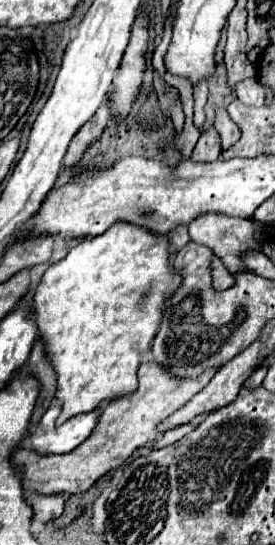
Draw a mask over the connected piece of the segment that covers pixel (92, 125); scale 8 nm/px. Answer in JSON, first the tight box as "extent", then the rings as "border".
{"extent":[63,102,109,170],"border":[[[105,102],[101,106],[101,110],[97,110],[95,118],[91,118],[79,132],[77,136],[73,138],[73,142],[69,144],[69,150],[65,154],[65,160],[63,160],[63,166],[65,170],[71,170],[73,166],[79,166],[81,162],[81,156],[85,154],[85,150],[95,142],[99,140],[99,136],[103,134],[103,130],[107,128],[107,122],[109,122],[109,102]]]}

